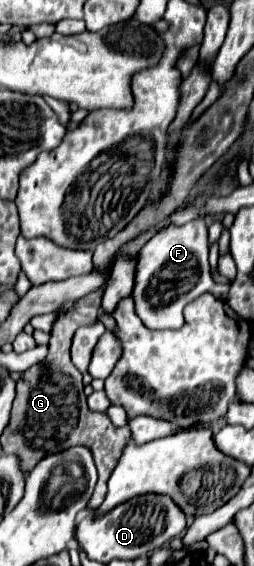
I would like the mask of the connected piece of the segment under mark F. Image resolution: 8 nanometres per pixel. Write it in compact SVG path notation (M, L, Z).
M194 220L184 226L166 228L158 232L140 252L136 262L136 284L132 298L136 304L136 314L144 320L144 326L152 330L170 328L176 330L184 324L182 310L186 304L198 296L212 292L216 298L226 300L228 290L216 284L208 270L208 228L204 220Z

